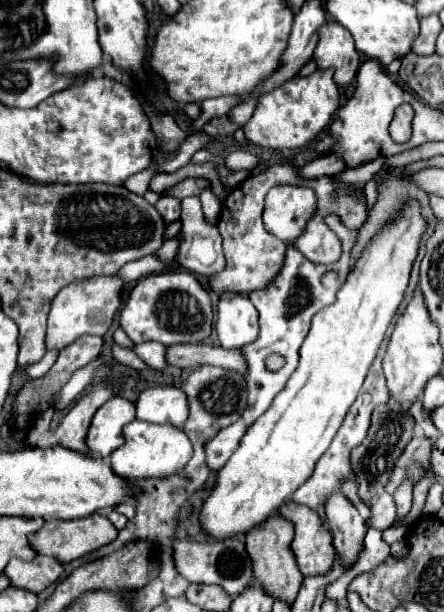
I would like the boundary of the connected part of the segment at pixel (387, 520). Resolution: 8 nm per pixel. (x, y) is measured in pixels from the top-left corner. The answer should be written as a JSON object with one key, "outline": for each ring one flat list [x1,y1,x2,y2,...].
{"outline":[[381,494,379,500,371,508,371,526,385,530,397,516,397,504,391,494]]}

